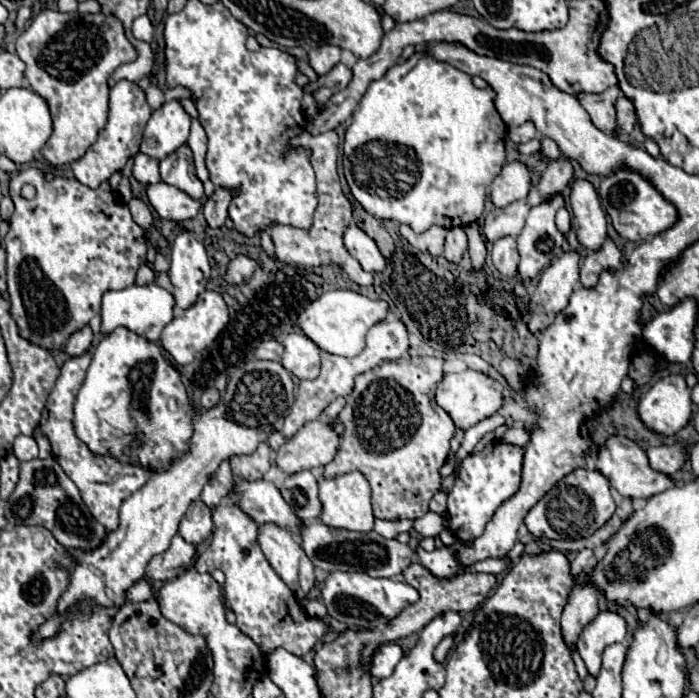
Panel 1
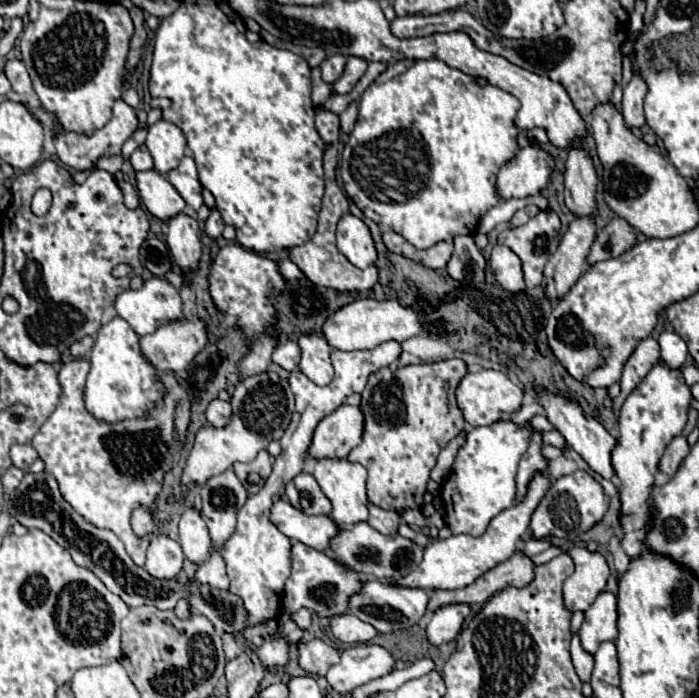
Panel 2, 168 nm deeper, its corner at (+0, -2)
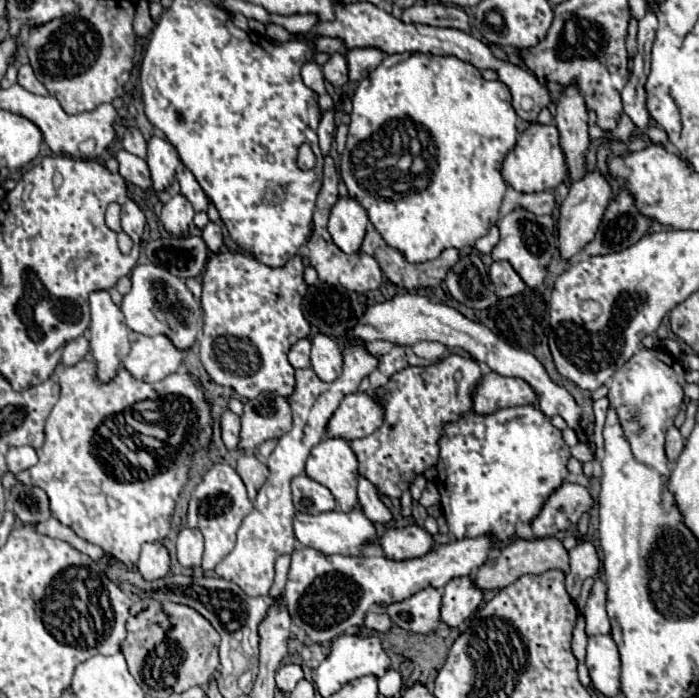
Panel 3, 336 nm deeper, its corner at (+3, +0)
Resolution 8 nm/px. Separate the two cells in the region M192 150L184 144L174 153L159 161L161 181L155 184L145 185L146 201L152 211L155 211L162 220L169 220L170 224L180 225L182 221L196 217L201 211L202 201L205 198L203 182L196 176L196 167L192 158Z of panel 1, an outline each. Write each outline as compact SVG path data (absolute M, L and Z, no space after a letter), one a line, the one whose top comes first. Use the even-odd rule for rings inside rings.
M184 144L159 161L161 180L184 191L194 200L204 201L203 182L196 176L192 150Z
M165 181L145 185L146 201L152 211L162 220L169 220L170 224L180 225L182 221L196 217L201 211L202 201L194 200L184 191L168 185Z

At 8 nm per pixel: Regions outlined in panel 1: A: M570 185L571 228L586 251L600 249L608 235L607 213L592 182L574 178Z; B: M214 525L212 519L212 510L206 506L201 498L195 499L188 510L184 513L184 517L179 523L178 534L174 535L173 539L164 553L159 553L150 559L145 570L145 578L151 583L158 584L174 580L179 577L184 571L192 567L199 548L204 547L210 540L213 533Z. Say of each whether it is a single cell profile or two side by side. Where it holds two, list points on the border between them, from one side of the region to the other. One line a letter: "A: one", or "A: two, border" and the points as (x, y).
A: one
B: two, border (178, 534), (188, 542), (198, 548)

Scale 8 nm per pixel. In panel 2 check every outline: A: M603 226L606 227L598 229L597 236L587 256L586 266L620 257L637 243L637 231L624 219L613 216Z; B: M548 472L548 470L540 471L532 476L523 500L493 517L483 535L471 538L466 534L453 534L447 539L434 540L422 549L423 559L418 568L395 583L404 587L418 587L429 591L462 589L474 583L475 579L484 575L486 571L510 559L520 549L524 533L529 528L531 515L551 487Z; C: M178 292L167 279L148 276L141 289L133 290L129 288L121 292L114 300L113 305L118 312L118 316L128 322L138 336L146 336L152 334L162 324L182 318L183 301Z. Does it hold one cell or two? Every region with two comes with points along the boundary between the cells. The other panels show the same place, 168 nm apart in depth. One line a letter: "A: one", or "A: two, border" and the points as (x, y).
A: one
B: one
C: one

